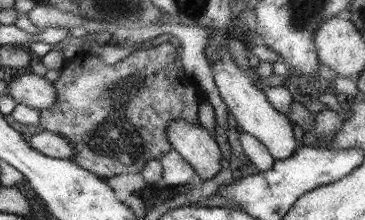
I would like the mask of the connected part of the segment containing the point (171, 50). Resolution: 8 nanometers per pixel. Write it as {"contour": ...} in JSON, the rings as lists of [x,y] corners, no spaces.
{"contour":[[[162,43],[144,50],[135,50],[111,65],[104,64],[101,58],[88,52],[81,52],[68,59],[64,62],[59,77],[52,82],[57,103],[39,112],[38,129],[67,139],[74,147],[74,162],[98,176],[110,178],[120,173],[140,173],[147,161],[160,160],[172,148],[166,134],[167,124],[171,120],[184,119],[198,123],[200,90],[194,79],[181,67],[177,48],[174,43]]]}

